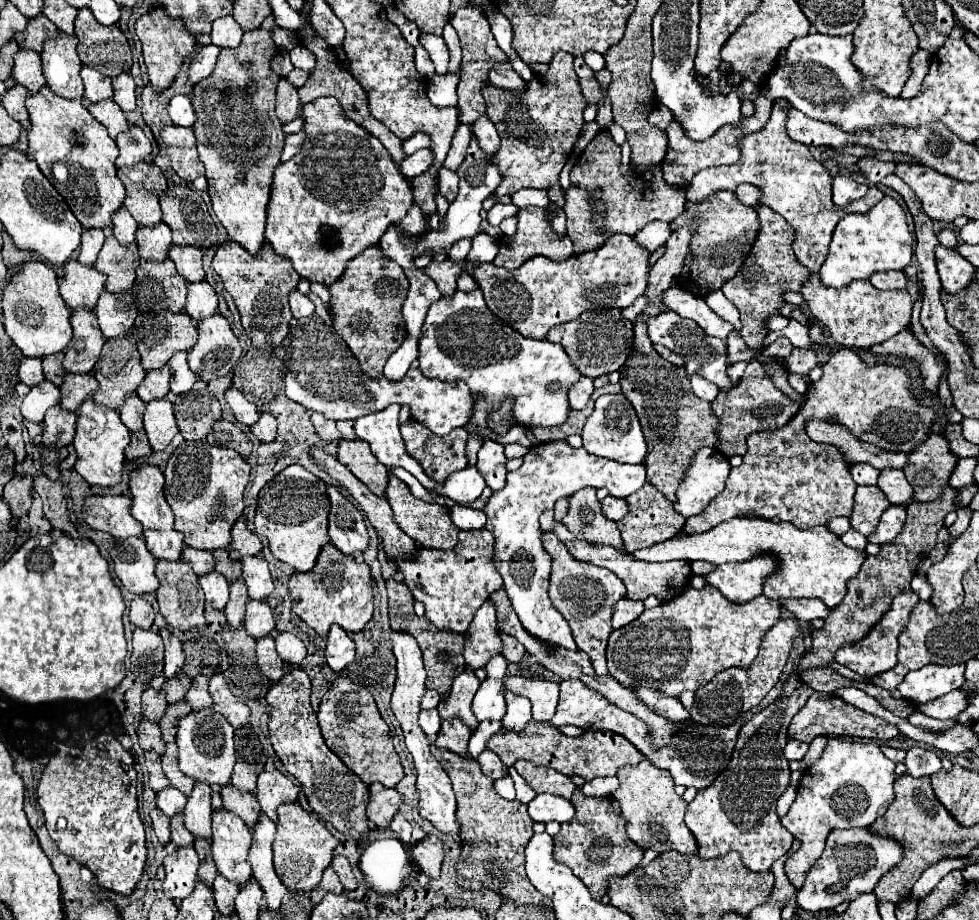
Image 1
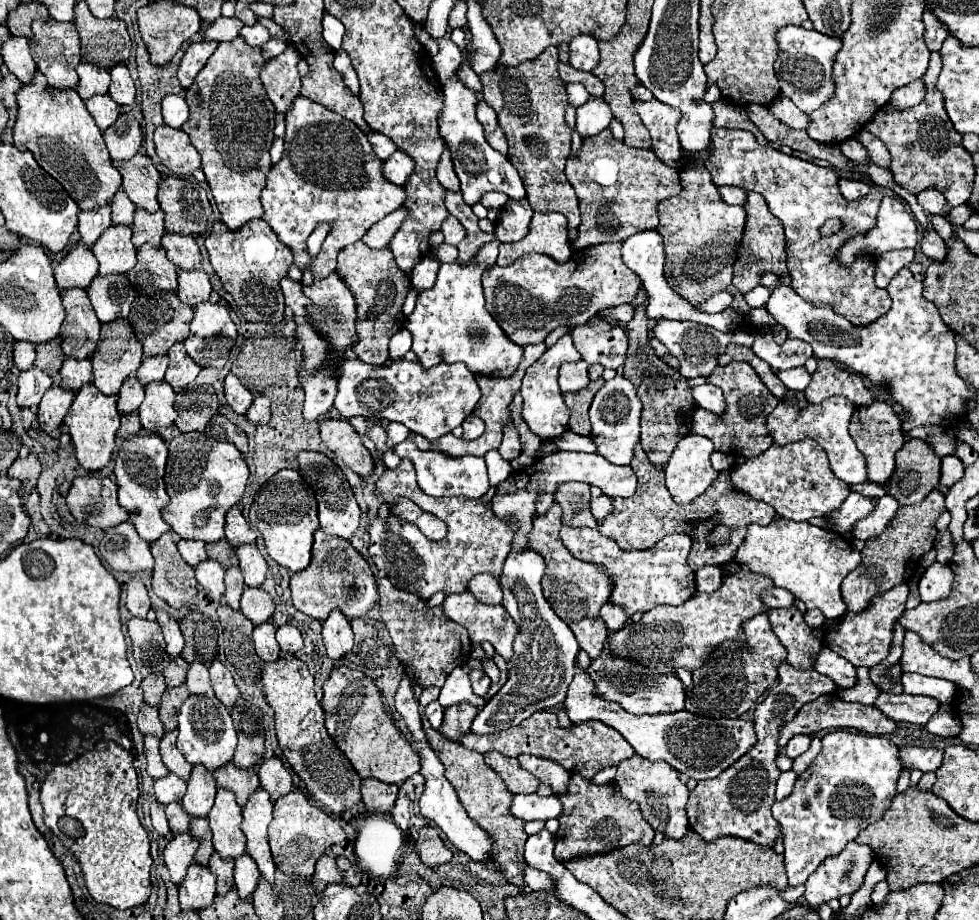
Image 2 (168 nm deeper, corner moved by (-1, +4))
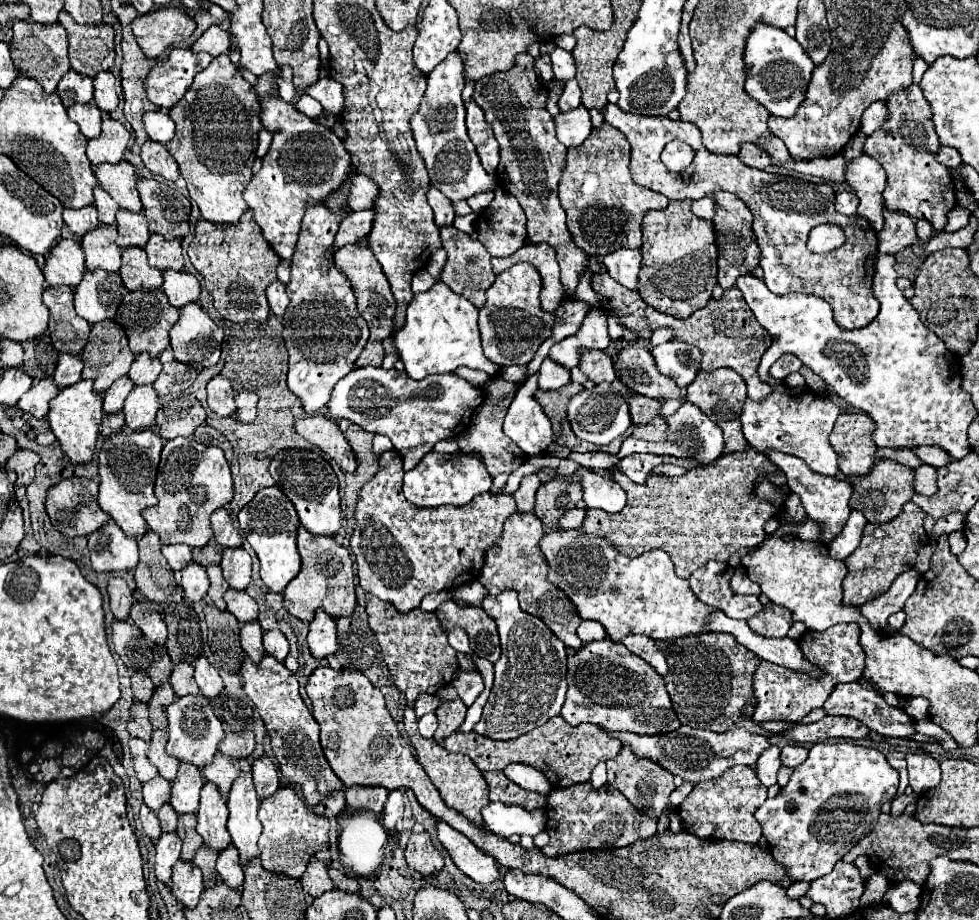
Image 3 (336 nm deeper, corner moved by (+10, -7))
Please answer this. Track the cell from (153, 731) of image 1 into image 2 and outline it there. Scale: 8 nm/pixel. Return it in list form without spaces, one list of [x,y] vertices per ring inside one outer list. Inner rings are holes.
[[[142,704],[142,706],[140,706],[138,730],[140,730],[142,736],[152,734],[152,736],[156,736],[156,738],[162,738],[164,726],[162,726],[162,722],[158,720],[158,708],[156,708],[156,706],[148,706],[148,704]]]

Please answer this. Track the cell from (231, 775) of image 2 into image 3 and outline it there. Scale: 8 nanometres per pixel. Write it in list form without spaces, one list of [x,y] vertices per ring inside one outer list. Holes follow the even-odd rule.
[[[217,751],[217,755],[213,757],[213,763],[209,763],[209,767],[203,767],[201,773],[205,775],[207,781],[219,785],[221,795],[227,795],[231,789],[231,783],[235,781],[235,777],[241,773],[239,769],[239,759],[233,757],[225,757],[225,753]]]

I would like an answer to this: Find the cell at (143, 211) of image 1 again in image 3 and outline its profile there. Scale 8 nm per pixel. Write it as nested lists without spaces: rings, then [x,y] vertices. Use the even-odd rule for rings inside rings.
[[[119,161],[117,165],[97,165],[95,177],[99,179],[99,185],[119,203],[119,207],[129,209],[133,213],[141,211],[141,199],[135,189],[137,175],[135,167],[129,161]]]

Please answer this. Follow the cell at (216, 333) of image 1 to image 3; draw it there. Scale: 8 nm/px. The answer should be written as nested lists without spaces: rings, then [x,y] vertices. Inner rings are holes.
[[[189,303],[179,309],[179,321],[171,327],[169,339],[175,359],[201,371],[217,365],[223,329],[197,303]]]

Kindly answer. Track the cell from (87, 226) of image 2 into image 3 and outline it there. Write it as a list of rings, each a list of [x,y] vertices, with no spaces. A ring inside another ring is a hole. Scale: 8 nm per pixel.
[[[93,205],[83,207],[83,209],[65,207],[65,209],[63,209],[63,221],[65,221],[65,225],[67,225],[75,235],[79,235],[79,237],[99,225],[99,221],[97,221],[97,209],[95,209]]]

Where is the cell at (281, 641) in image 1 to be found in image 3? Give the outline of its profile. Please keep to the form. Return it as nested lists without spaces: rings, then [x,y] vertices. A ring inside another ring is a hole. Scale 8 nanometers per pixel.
[[[273,629],[273,631],[265,631],[263,635],[263,645],[265,645],[265,651],[279,659],[279,661],[285,661],[287,653],[289,653],[289,641],[285,639],[285,635],[279,631],[279,629]]]

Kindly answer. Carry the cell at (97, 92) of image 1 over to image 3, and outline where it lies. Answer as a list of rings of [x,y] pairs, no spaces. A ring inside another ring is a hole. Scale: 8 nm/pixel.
[[[69,71],[59,81],[57,95],[61,97],[65,107],[69,107],[73,103],[91,103],[91,99],[93,99],[93,79],[81,75],[81,73]]]

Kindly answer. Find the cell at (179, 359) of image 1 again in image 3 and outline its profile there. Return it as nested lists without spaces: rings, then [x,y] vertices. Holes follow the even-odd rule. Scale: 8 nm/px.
[[[165,349],[161,355],[159,355],[161,363],[163,363],[163,371],[159,373],[157,381],[153,383],[157,395],[169,395],[169,393],[179,393],[179,391],[185,391],[187,387],[193,385],[195,377],[197,377],[197,369],[177,361],[173,357],[173,349]]]

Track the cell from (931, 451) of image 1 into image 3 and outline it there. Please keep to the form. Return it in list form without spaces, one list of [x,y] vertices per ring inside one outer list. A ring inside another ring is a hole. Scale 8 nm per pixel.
[[[889,459],[877,461],[873,465],[873,471],[869,471],[869,475],[859,475],[857,479],[849,479],[849,481],[853,485],[853,495],[849,499],[849,507],[855,511],[861,511],[865,515],[865,519],[871,523],[887,523],[887,521],[895,519],[901,513],[903,505],[907,501],[911,501],[911,497],[915,493],[911,487],[913,469],[893,463]]]

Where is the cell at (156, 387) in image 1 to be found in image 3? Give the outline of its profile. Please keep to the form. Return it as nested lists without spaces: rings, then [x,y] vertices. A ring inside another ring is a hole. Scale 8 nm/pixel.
[[[141,353],[135,357],[135,361],[131,365],[129,379],[135,385],[147,385],[147,383],[153,383],[159,373],[161,373],[161,361],[157,357]]]

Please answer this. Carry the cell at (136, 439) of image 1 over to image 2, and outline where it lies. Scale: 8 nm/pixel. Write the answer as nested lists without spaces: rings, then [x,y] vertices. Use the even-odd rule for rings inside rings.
[[[136,412],[134,414],[128,414],[128,416],[122,416],[122,426],[118,430],[118,436],[120,438],[136,436],[136,434],[140,434],[140,430],[142,430],[142,424],[140,424]]]

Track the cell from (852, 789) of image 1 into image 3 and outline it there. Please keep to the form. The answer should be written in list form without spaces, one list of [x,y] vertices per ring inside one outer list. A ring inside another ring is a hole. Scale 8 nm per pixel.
[[[849,741],[815,743],[815,745],[809,749],[809,757],[807,757],[799,767],[795,767],[795,771],[793,771],[789,783],[777,793],[777,797],[767,799],[767,801],[755,811],[755,819],[757,819],[759,825],[763,827],[763,837],[765,837],[767,843],[769,843],[771,855],[775,857],[777,863],[781,863],[781,865],[787,869],[787,873],[791,875],[791,879],[793,879],[793,881],[813,881],[815,877],[827,875],[827,873],[835,867],[835,863],[837,863],[847,851],[851,851],[853,845],[857,845],[857,841],[863,839],[863,837],[871,831],[871,827],[875,827],[877,817],[879,817],[879,813],[881,813],[881,805],[883,805],[885,801],[891,801],[891,799],[895,797],[897,787],[899,787],[899,773],[887,763],[887,759],[885,759],[885,755],[883,755],[881,751],[871,749],[871,747],[861,747],[861,745],[855,745],[855,743],[849,743]]]

